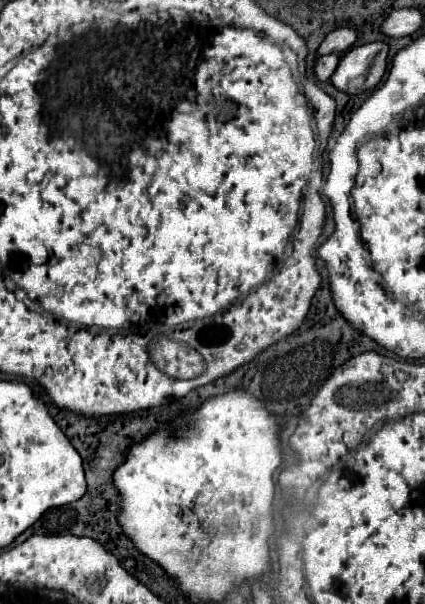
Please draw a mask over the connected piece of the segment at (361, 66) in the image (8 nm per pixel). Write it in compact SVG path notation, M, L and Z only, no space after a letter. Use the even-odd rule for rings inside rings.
M385 42L355 46L345 56L341 56L339 66L329 82L345 94L361 94L365 90L373 90L385 74L387 54L389 46Z

